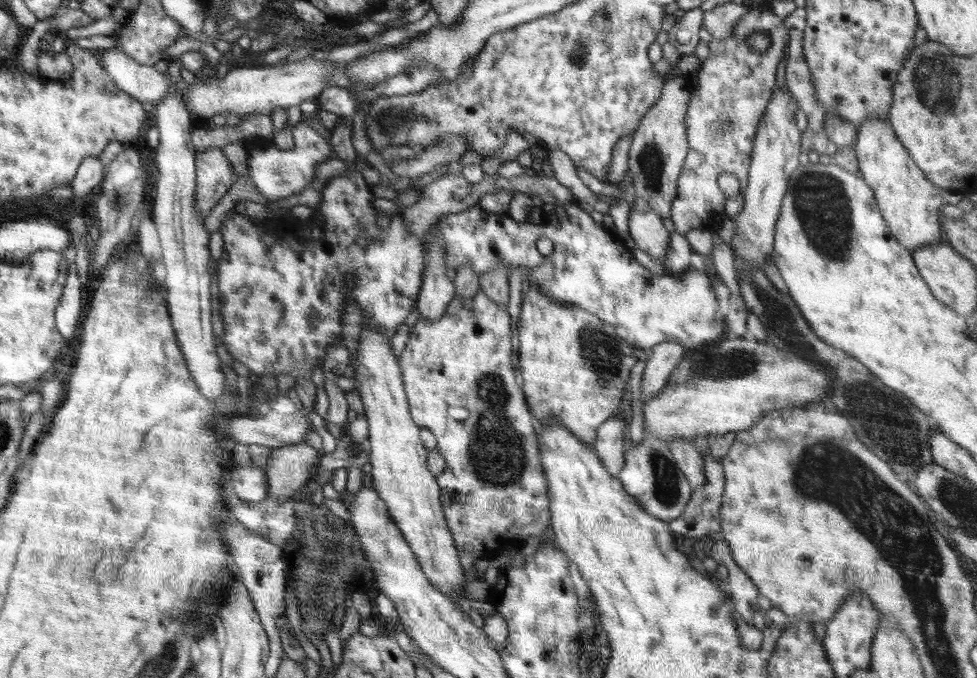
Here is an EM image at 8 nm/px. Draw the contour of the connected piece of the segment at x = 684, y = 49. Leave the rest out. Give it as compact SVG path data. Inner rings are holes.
M701 7L685 11L679 22L668 32L668 44L672 44L680 57L693 54L698 41L699 31L703 28L704 10Z

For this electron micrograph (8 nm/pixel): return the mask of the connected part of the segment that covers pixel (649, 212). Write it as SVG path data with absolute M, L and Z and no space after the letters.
M634 198L628 215L631 237L638 248L656 260L664 260L670 248L669 231L664 227L661 216L640 198Z

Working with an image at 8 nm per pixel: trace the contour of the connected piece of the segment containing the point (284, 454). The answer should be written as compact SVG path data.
M306 443L273 448L268 456L266 499L286 503L290 496L311 478L310 470L318 459L318 451Z

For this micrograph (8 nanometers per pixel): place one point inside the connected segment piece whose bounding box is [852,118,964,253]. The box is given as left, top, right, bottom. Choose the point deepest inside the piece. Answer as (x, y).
(910, 204)

